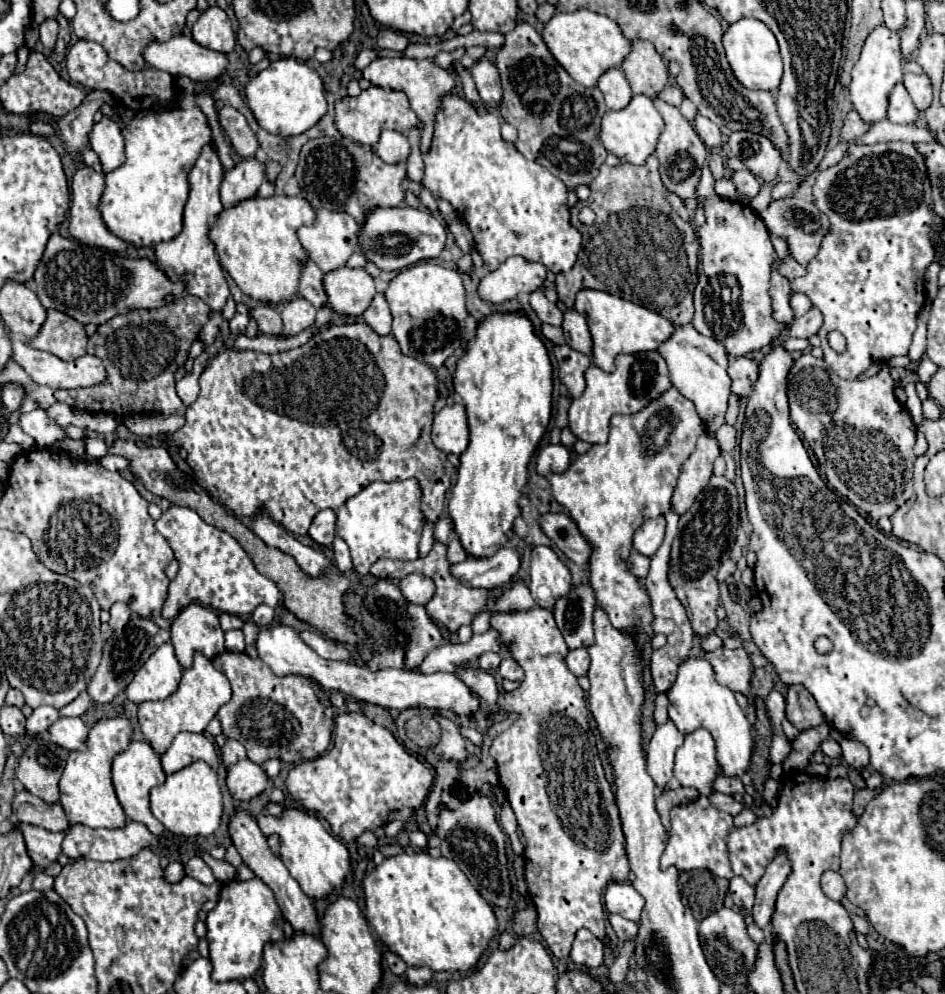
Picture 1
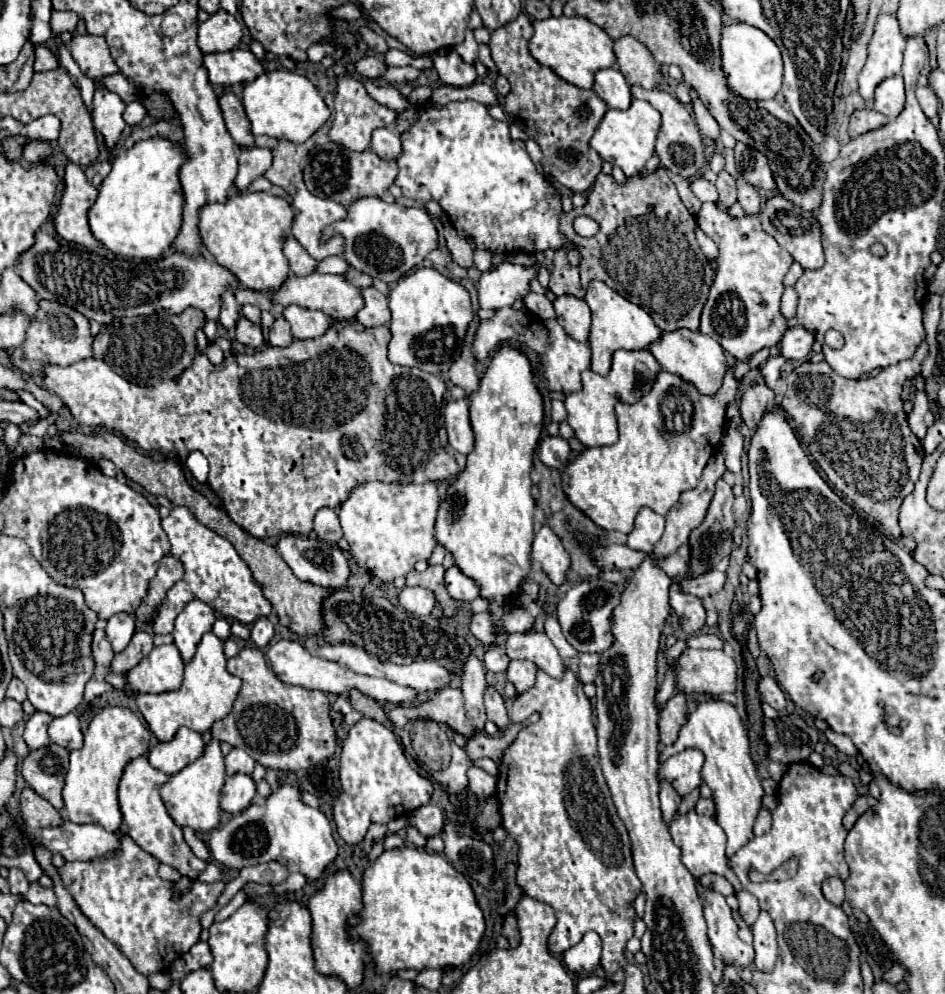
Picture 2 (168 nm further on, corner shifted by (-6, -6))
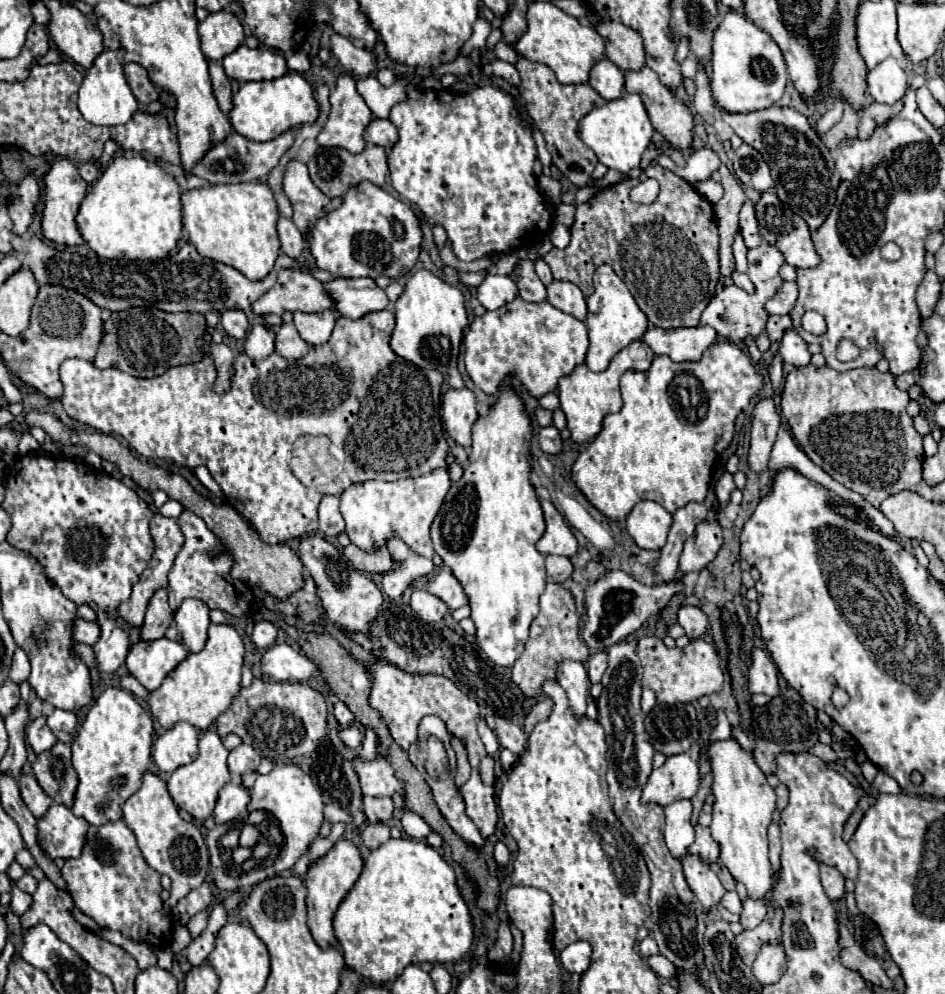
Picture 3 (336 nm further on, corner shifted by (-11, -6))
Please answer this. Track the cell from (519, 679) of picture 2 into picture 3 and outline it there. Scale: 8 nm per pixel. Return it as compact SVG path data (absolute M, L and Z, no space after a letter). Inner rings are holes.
M549 583L539 597L539 615L531 623L531 633L525 643L521 659L513 665L513 683L525 693L525 697L541 697L543 683L557 679L557 665L565 659L585 663L589 659L589 647L579 637L579 613L575 607L575 597L563 585Z

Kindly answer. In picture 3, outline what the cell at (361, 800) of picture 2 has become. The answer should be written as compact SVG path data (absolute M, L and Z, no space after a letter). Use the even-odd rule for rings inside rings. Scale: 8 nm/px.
M379 755L375 761L361 761L361 759L357 759L355 761L355 771L359 773L363 795L389 795L391 797L395 791L403 793L403 783L395 777L391 763L383 755Z

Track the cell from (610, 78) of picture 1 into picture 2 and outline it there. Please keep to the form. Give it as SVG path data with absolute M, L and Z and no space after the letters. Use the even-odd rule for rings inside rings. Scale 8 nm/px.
M608 67L608 69L600 69L596 73L596 81L594 81L594 91L600 99L606 101L606 105L610 109L628 109L632 103L632 91L628 81L624 79L624 75L620 73L618 67Z

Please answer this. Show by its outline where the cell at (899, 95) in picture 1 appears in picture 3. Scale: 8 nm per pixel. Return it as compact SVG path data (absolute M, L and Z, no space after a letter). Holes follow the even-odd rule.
M885 59L873 71L867 71L867 87L877 103L895 103L905 95L909 79L897 59Z

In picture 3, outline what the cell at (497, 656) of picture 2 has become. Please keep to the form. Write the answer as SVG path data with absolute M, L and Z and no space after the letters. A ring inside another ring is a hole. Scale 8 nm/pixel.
M503 389L497 405L489 409L485 417L475 421L469 467L463 471L461 481L451 485L431 525L435 553L453 571L467 595L471 619L477 627L477 643L483 653L501 667L513 667L513 663L521 657L529 637L529 625L539 611L539 595L545 591L545 557L535 549L535 543L545 533L545 519L535 489L529 481L529 441L531 421L523 403L511 389Z

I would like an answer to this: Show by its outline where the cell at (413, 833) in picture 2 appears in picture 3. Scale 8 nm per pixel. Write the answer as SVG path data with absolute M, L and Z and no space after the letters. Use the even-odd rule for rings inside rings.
M403 809L403 817L401 817L401 825L403 825L403 831L413 837L413 839L425 839L431 829L429 825L421 819L421 815L409 811L409 809Z

